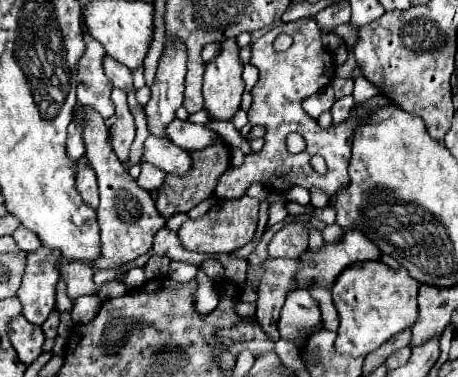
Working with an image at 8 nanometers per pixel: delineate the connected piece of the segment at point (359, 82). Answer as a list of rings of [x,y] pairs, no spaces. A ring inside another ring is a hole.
[[[360,76],[354,80],[353,97],[356,103],[363,103],[377,94],[378,88],[364,77]]]

